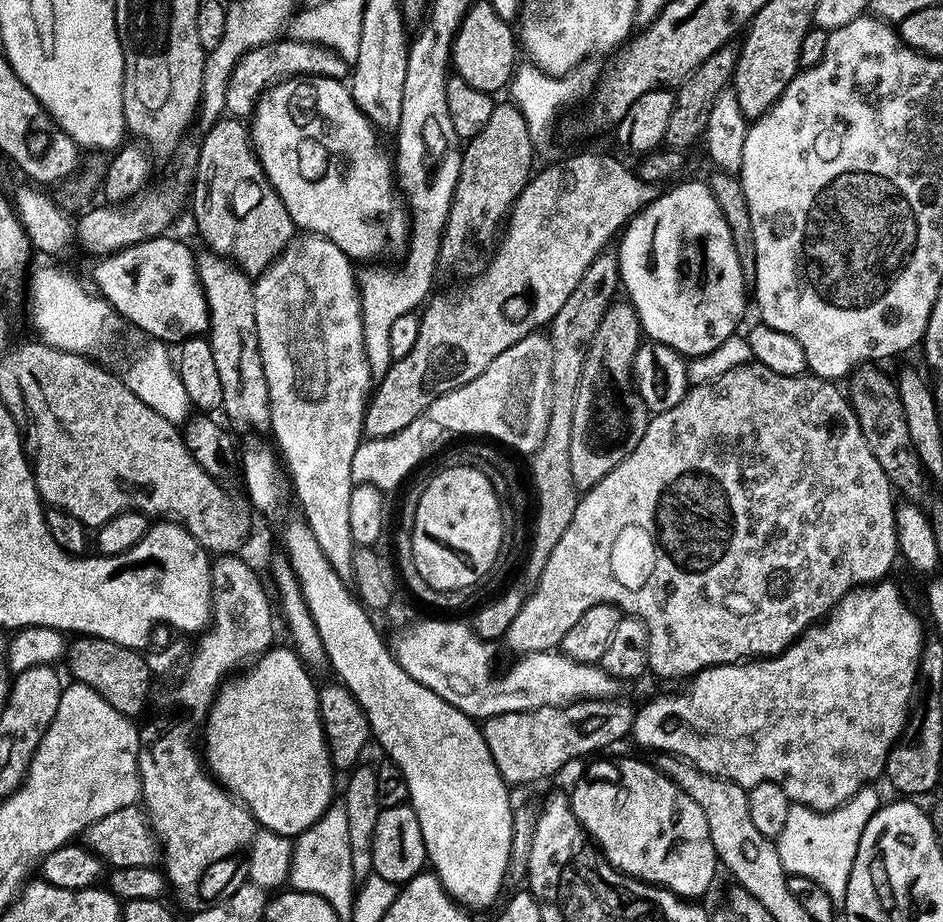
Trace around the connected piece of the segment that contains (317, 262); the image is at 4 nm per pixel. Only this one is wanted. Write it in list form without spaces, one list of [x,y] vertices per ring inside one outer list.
[[[297,234],[279,256],[255,277],[252,297],[258,350],[268,383],[270,433],[276,439],[275,447],[290,477],[291,489],[293,486],[296,490],[296,498],[304,511],[304,523],[314,538],[318,538],[322,554],[326,554],[341,579],[351,581],[352,555],[358,547],[350,534],[350,494],[354,487],[351,463],[362,441],[364,410],[370,396],[370,369],[364,351],[360,293],[357,291],[353,261],[324,236]]]

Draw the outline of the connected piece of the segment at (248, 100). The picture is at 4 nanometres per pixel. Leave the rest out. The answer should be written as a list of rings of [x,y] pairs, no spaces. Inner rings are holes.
[[[299,38],[291,39],[281,39],[271,46],[255,48],[251,52],[246,53],[237,62],[231,76],[229,76],[229,82],[226,86],[225,106],[229,117],[251,117],[255,113],[261,96],[273,84],[278,84],[293,78],[323,78],[325,76],[344,78],[349,75],[349,65],[345,64],[344,59],[336,52],[333,52],[331,48],[325,48],[323,44],[305,42]],[[254,59],[266,60],[267,68],[271,70],[268,76],[266,76],[265,64],[262,62],[254,62]]]

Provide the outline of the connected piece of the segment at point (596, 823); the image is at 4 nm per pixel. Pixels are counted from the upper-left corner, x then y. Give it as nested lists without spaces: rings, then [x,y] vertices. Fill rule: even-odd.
[[[593,759],[591,761],[593,764],[577,778],[576,785],[573,786],[572,792],[570,791],[570,799],[574,810],[574,818],[578,818],[578,822],[584,827],[592,843],[599,848],[601,856],[619,872],[623,872],[626,876],[632,876],[635,880],[654,884],[658,888],[669,888],[675,896],[681,898],[700,898],[696,896],[702,895],[711,886],[712,879],[716,876],[718,861],[714,850],[714,842],[710,842],[710,826],[706,826],[706,814],[702,814],[698,802],[694,802],[694,798],[690,798],[690,794],[682,791],[669,776],[662,775],[660,769],[653,763],[648,762],[646,764],[642,760],[595,760]]]

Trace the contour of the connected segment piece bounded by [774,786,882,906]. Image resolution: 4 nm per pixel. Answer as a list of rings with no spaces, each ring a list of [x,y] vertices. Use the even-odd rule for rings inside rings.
[[[872,786],[860,788],[842,807],[834,811],[818,812],[791,803],[786,823],[774,840],[784,871],[789,875],[810,878],[822,886],[838,906],[843,905],[845,900],[860,836],[868,820],[882,805],[882,799],[874,789]]]

